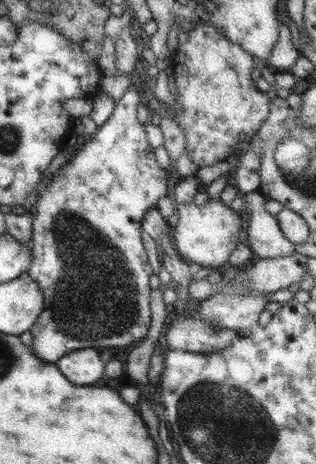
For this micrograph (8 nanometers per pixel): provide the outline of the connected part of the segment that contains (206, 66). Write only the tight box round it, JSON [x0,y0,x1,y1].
[173,25,269,165]

